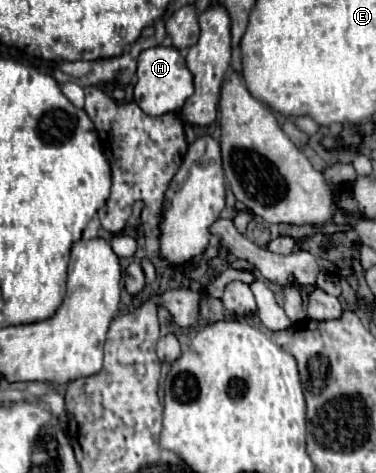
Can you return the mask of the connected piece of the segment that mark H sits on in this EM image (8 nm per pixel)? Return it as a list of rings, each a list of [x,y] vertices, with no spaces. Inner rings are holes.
[[[150,47],[138,57],[138,81],[134,87],[134,101],[148,115],[164,115],[164,113],[182,113],[184,103],[194,93],[194,77],[186,67],[184,55],[176,47]]]

